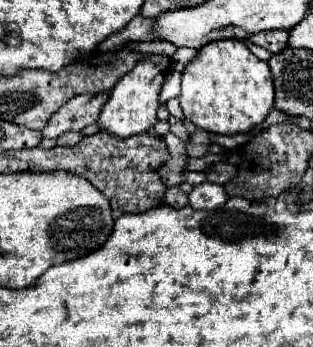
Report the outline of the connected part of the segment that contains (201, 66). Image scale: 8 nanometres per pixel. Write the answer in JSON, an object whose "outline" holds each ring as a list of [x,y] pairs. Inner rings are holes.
{"outline":[[[239,39],[211,41],[199,49],[197,59],[183,69],[181,109],[185,119],[203,131],[219,135],[249,133],[261,125],[273,109],[273,75],[265,61],[257,59]]]}

